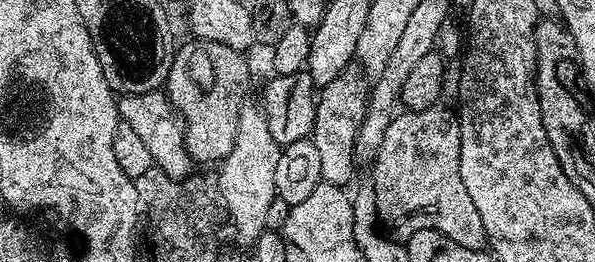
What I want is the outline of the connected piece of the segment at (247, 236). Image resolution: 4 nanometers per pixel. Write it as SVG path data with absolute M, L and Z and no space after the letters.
M243 104L236 123L236 143L232 151L220 162L222 169L216 173L221 203L227 214L234 216L234 229L238 237L246 243L253 243L266 229L268 203L276 196L274 180L276 179L276 163L280 159L282 149L272 139L272 131L268 131L268 119L257 104Z

